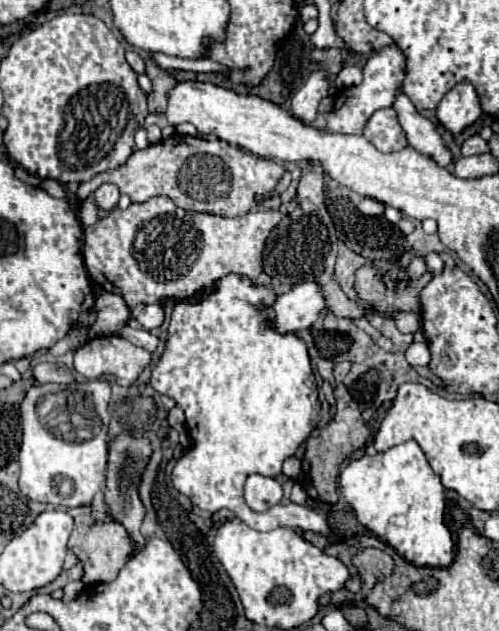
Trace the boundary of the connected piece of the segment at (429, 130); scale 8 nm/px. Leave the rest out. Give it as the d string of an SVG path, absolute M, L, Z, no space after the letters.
M403 90L397 92L393 110L397 112L397 120L403 132L407 134L409 146L433 158L439 166L447 166L451 162L451 152L447 150L447 144L441 140L435 126L415 110L415 106L411 104L411 100L405 96Z

